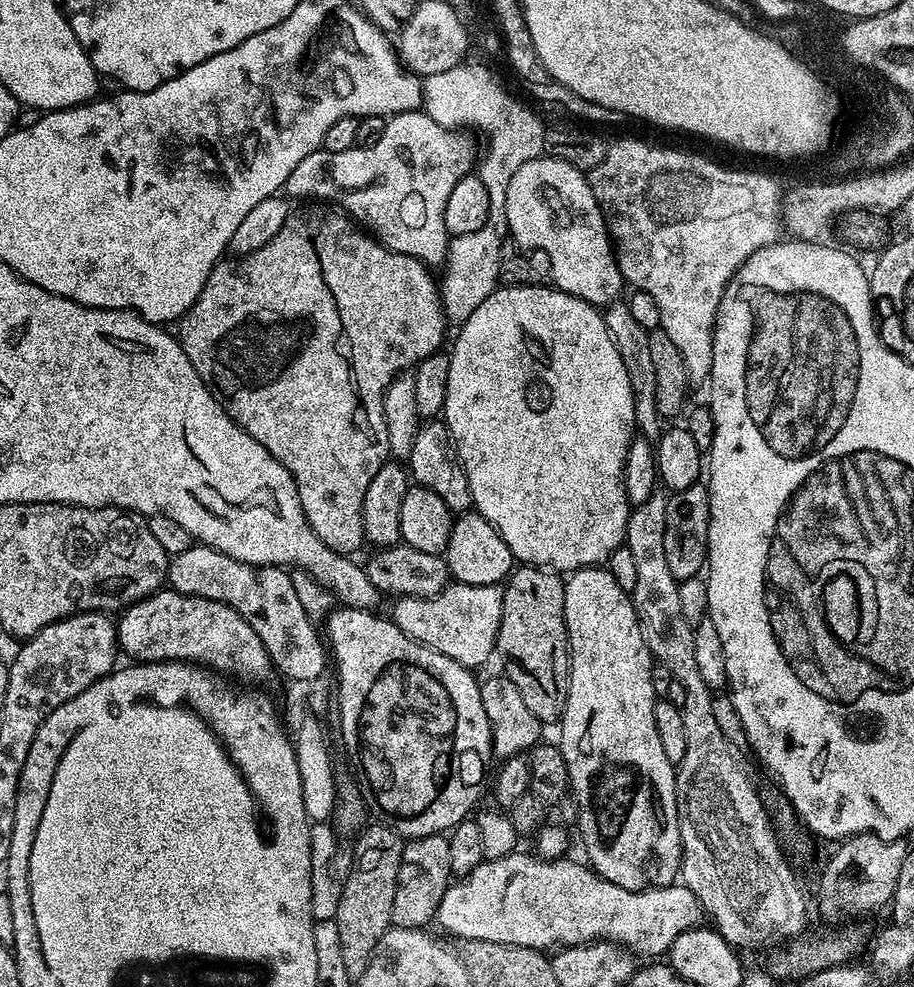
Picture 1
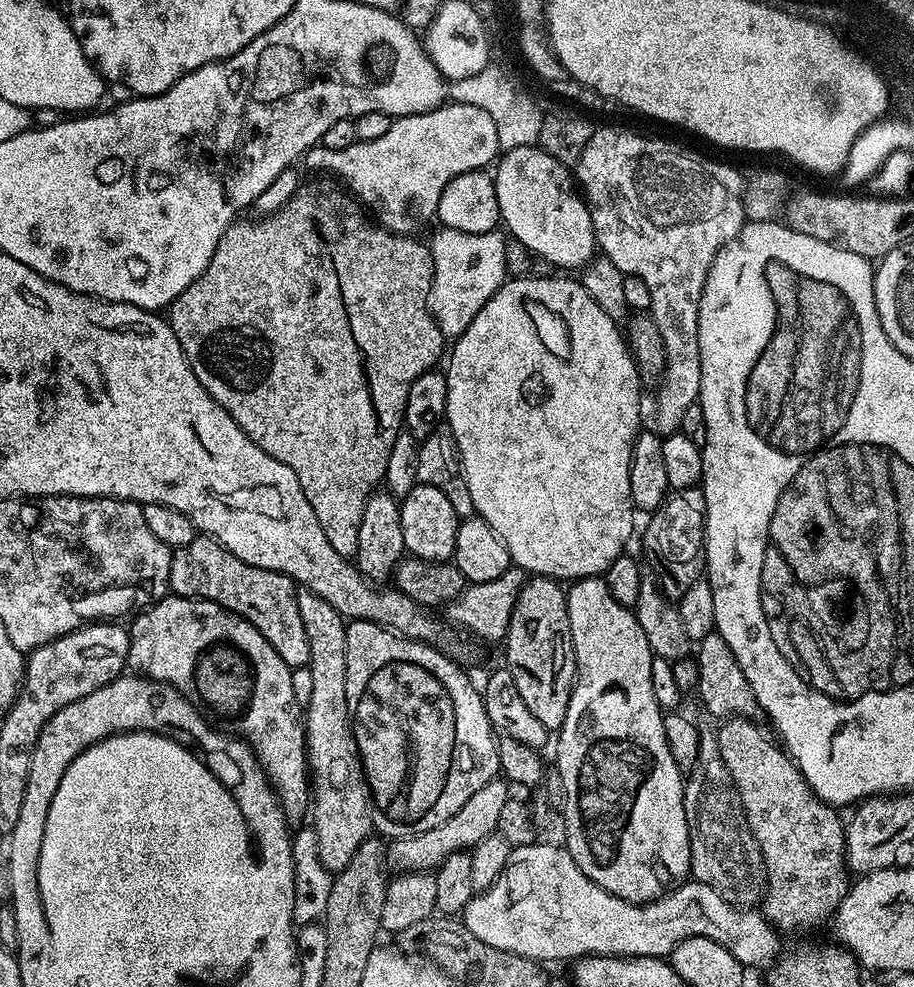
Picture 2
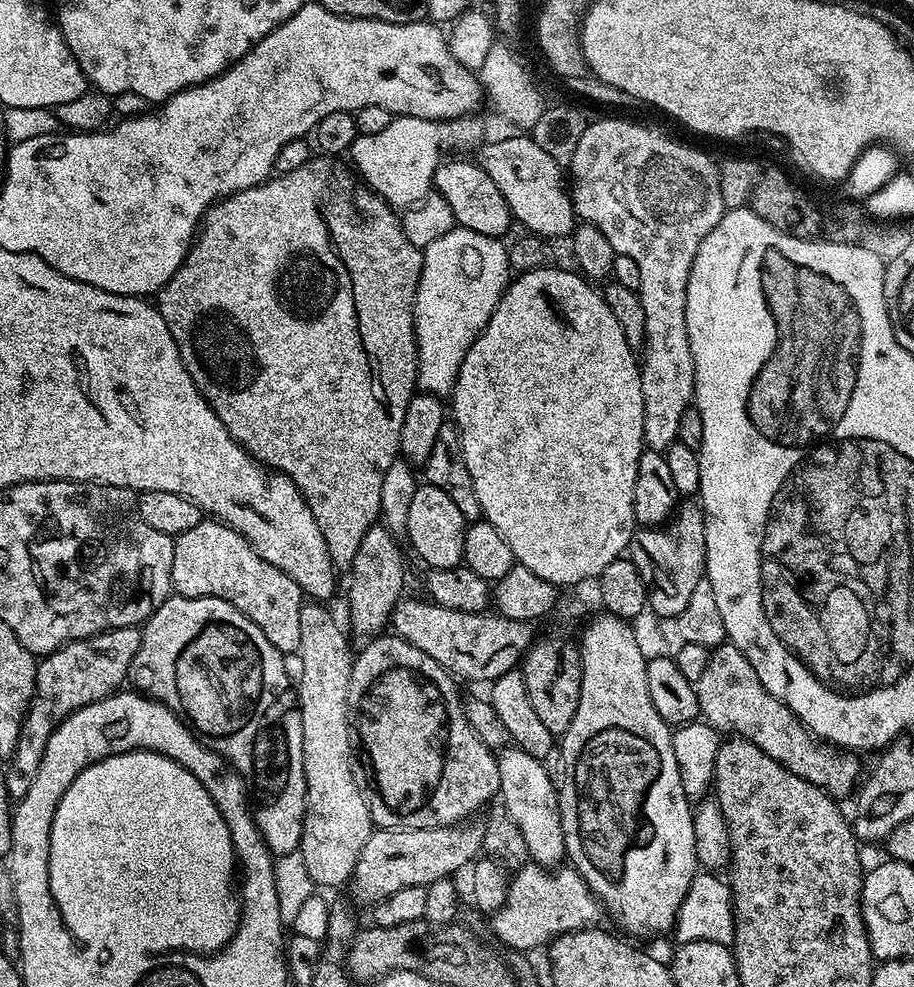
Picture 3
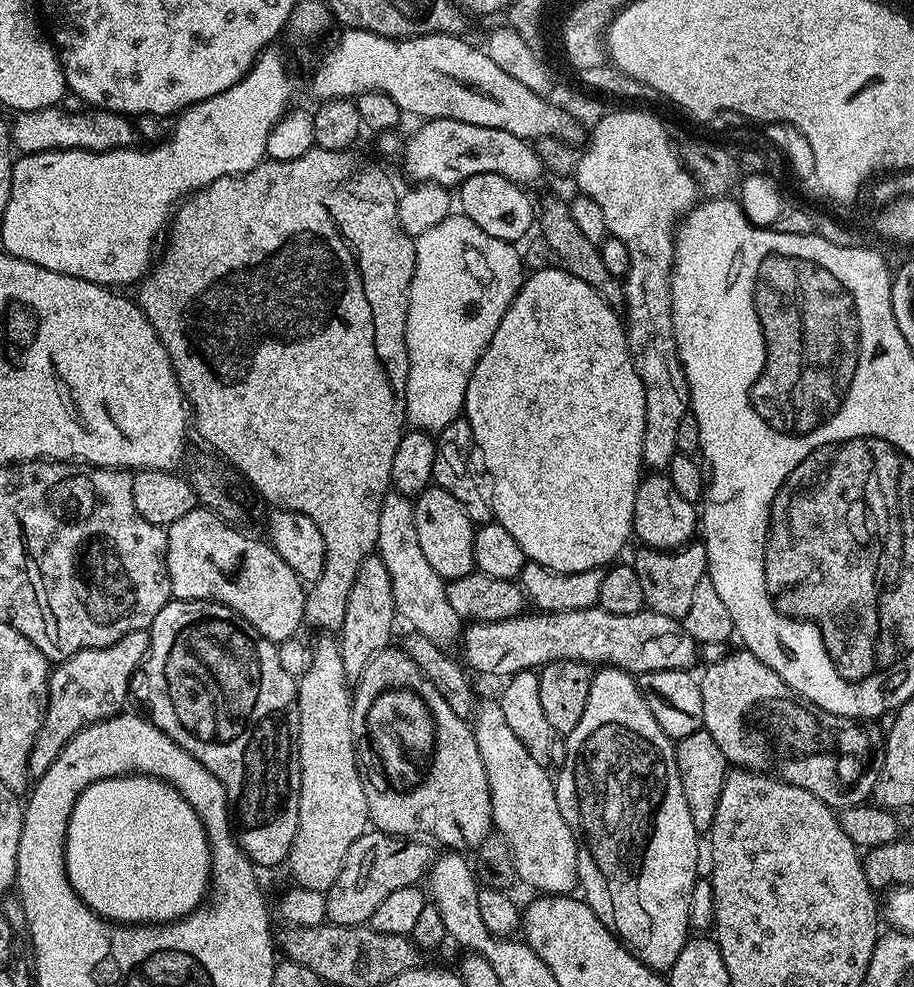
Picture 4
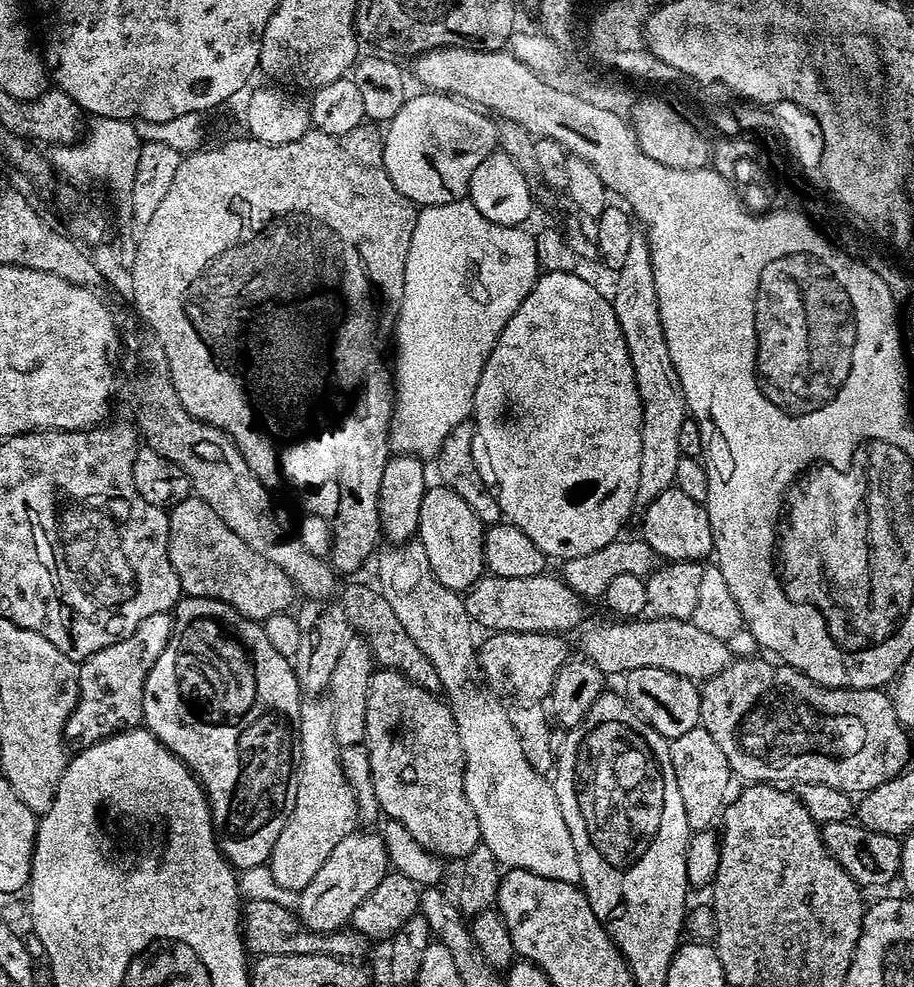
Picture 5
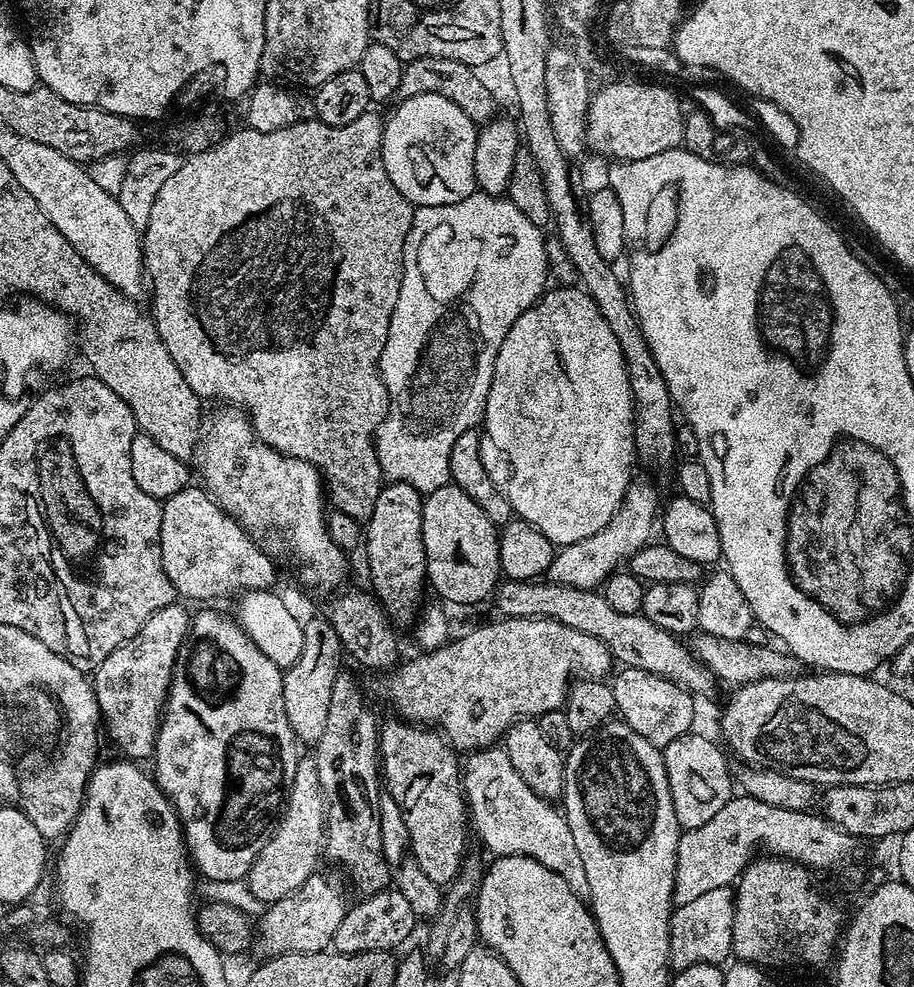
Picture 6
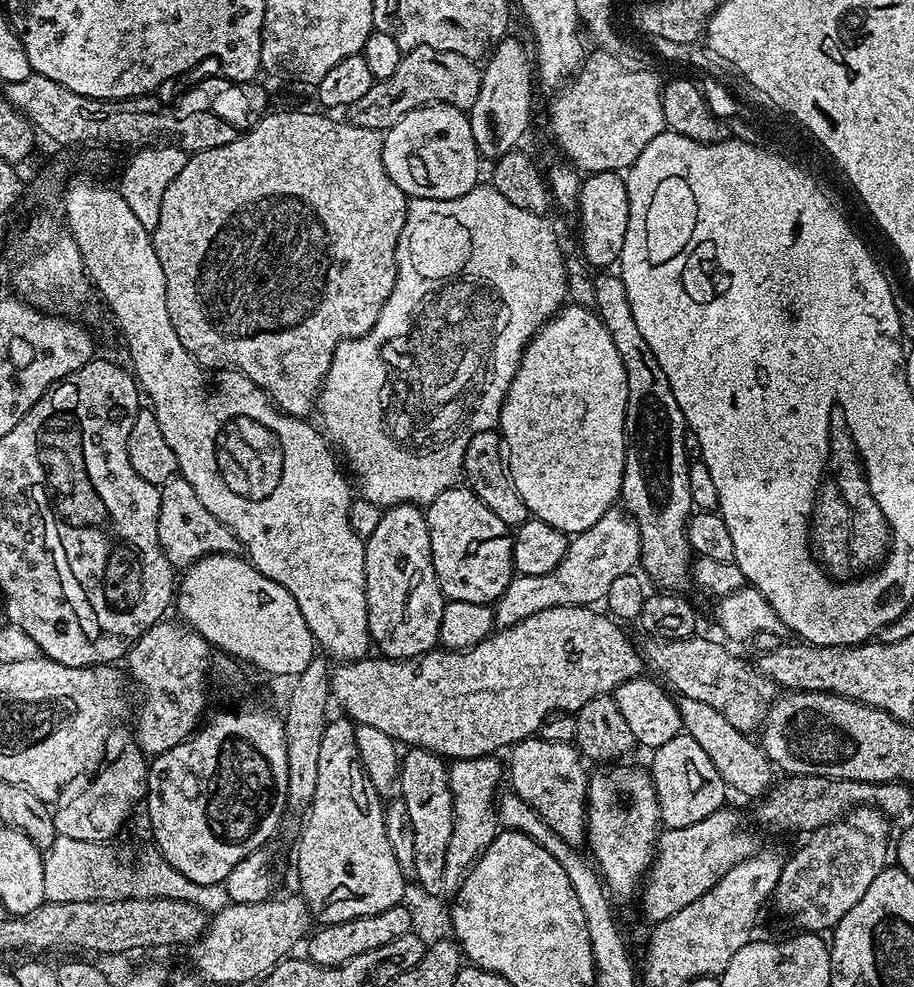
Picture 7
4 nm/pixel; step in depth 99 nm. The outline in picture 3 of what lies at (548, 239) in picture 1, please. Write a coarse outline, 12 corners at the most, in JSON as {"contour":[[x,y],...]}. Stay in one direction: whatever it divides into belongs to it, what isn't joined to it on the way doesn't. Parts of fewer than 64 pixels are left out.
{"contour":[[531,135],[479,145],[515,223],[571,237],[562,164]]}

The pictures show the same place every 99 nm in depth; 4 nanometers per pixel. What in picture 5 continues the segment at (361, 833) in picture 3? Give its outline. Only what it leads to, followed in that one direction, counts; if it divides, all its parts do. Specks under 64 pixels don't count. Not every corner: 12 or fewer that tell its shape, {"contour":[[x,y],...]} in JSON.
{"contour":[[300,705],[294,810],[267,866],[301,893],[357,831],[332,706]]}

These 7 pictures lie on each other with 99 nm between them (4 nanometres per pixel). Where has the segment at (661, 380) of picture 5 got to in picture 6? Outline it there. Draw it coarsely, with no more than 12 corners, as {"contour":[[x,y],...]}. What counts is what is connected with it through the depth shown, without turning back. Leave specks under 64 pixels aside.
{"contour":[[637,475],[590,538],[563,545],[551,583],[596,590],[653,539],[662,499]]}

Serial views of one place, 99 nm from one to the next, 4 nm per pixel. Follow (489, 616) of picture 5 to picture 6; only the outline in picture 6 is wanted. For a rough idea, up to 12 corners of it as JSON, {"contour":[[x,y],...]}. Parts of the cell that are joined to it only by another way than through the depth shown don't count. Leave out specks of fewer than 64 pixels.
{"contour":[[505,579],[504,618],[594,634],[625,668],[693,697],[718,681],[681,637],[596,590]]}

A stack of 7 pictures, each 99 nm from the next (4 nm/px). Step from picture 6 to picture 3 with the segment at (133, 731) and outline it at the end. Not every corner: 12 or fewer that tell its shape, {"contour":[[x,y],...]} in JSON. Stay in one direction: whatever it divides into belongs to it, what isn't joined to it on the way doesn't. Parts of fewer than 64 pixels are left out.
{"contour":[[141,629],[72,640],[36,665],[3,773],[26,798],[50,734],[129,679]]}

